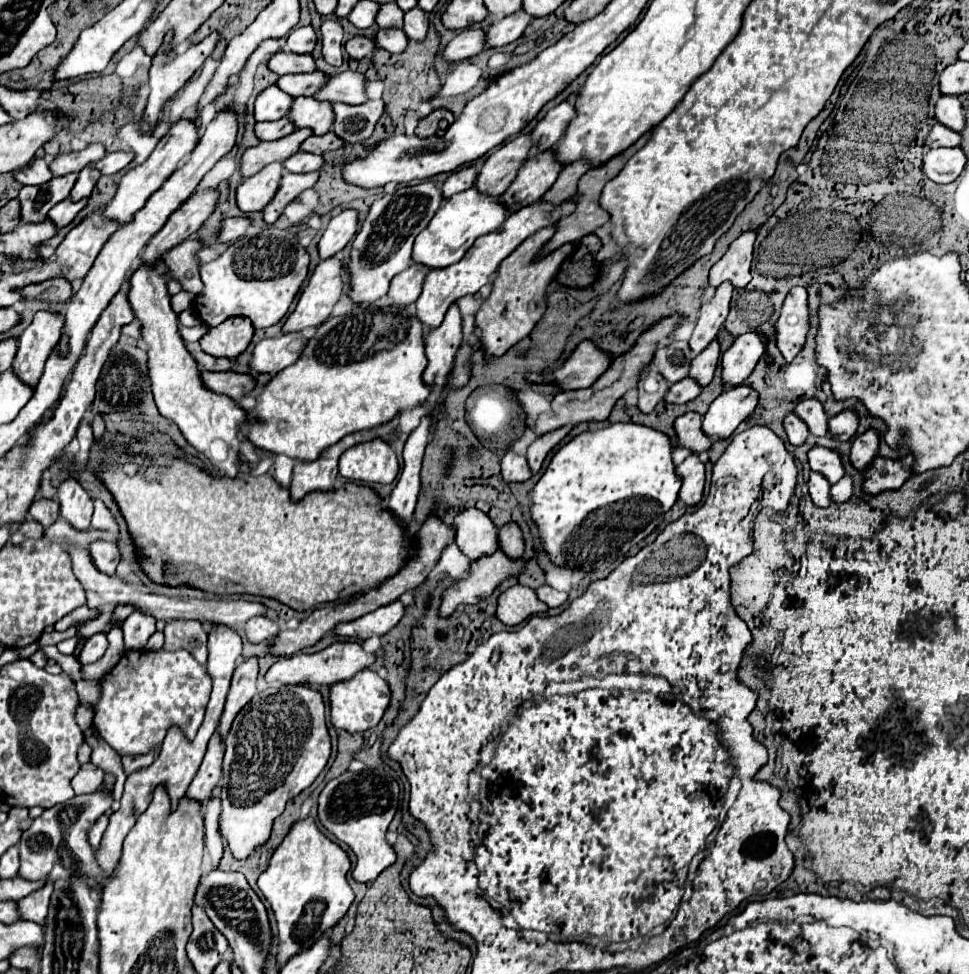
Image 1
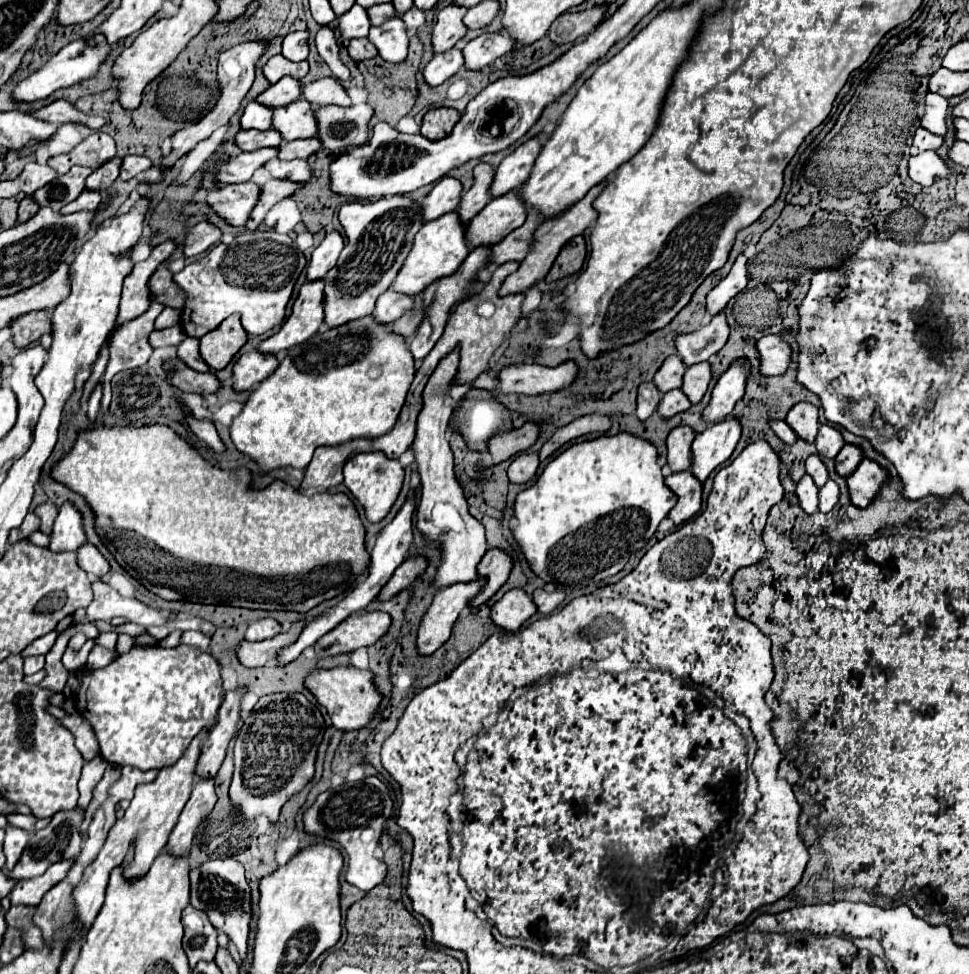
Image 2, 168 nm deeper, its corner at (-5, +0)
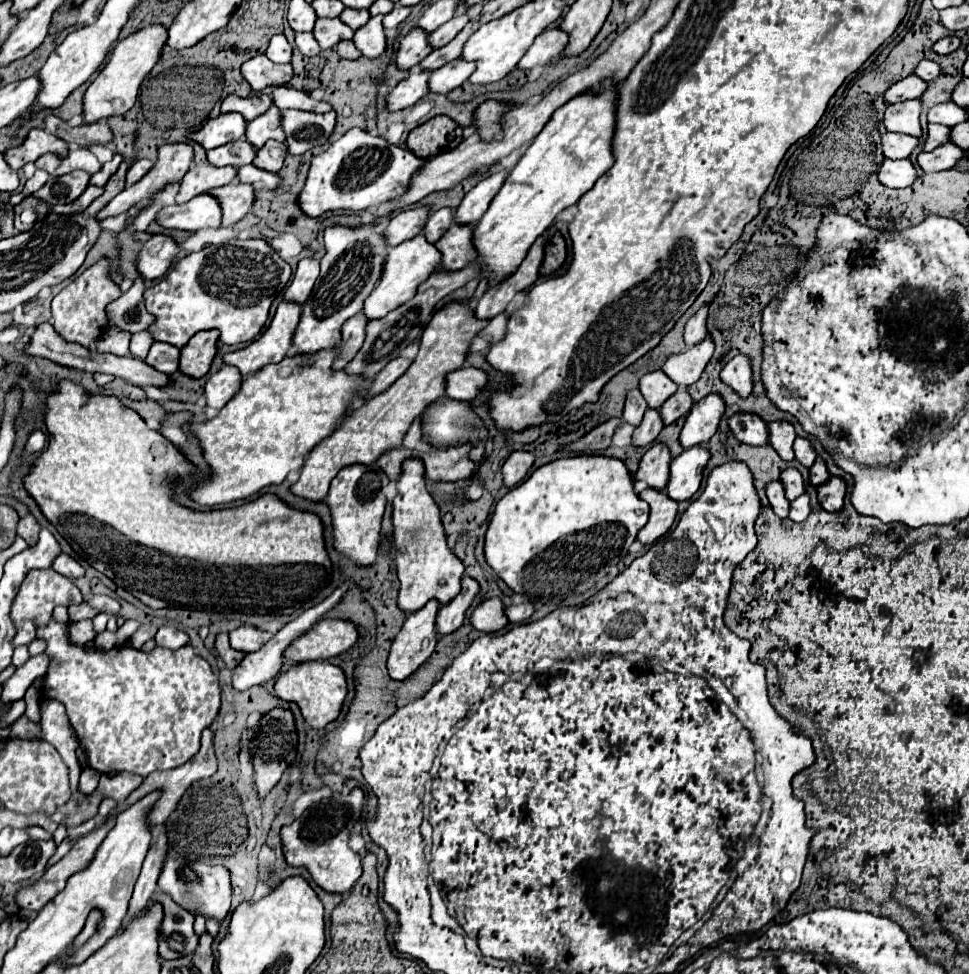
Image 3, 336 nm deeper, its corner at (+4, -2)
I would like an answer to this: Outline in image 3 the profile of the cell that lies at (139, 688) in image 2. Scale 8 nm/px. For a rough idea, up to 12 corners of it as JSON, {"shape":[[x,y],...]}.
{"shape":[[69,644],[43,694],[91,768],[145,778],[197,754],[221,690],[191,644]]}

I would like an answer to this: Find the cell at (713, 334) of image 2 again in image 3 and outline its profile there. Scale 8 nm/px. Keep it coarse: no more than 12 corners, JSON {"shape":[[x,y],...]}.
{"shape":[[707,336],[693,348],[669,356],[661,370],[673,382],[699,380],[713,356]]}

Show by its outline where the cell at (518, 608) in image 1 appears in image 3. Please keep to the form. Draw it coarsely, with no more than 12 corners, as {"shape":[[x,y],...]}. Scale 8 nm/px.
{"shape":[[499,598],[481,602],[471,616],[481,632],[509,624]]}

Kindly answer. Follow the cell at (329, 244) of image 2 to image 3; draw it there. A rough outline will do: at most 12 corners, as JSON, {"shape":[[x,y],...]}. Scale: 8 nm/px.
{"shape":[[303,258],[285,300],[305,302],[319,276],[319,260]]}

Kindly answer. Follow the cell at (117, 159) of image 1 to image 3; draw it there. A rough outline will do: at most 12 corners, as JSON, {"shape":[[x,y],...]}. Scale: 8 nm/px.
{"shape":[[135,160],[125,176],[127,186],[143,178],[151,160]]}

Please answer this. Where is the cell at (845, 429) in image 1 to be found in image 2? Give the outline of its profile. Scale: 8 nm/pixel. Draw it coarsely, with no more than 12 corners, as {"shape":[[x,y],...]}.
{"shape":[[830,424],[820,426],[814,444],[820,456],[834,458],[844,440]]}

